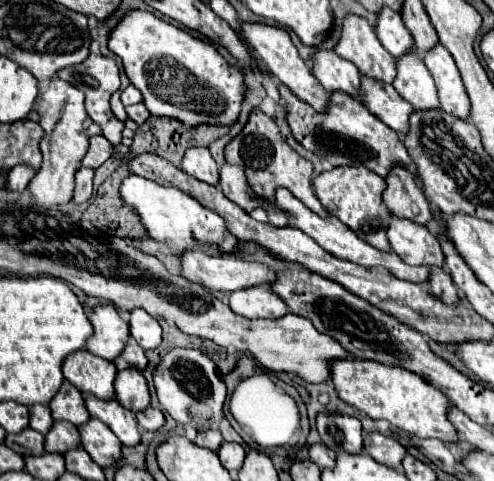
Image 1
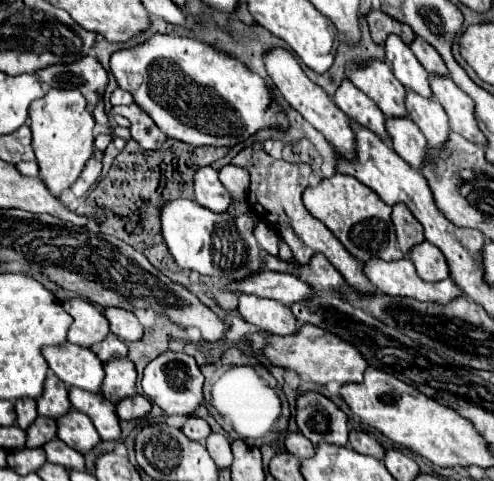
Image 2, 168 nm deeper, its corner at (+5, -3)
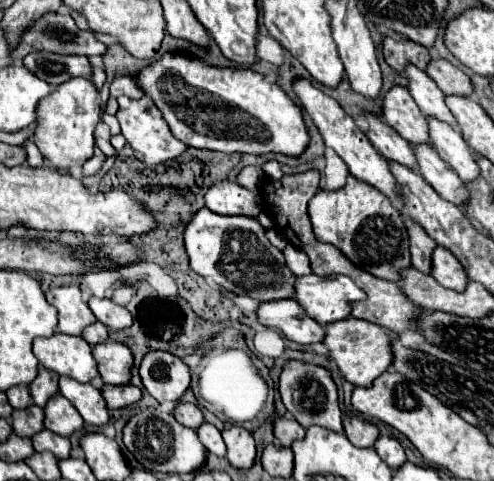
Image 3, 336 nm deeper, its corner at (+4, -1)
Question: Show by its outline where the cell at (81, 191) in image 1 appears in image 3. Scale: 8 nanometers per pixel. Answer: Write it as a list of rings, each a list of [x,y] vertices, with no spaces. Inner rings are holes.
[[[94,148],[94,156],[92,156],[92,158],[88,158],[88,160],[84,162],[84,174],[86,174],[86,176],[90,176],[90,174],[98,172],[98,170],[102,168],[104,160],[106,160],[106,156],[100,152],[100,148]]]

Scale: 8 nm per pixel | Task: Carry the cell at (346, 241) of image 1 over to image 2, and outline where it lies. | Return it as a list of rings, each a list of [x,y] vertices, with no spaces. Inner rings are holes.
[[[405,258],[397,262],[385,262],[385,260],[371,260],[369,264],[363,262],[363,272],[379,292],[387,292],[391,296],[411,296],[421,302],[439,302],[439,304],[445,304],[461,296],[461,290],[449,278],[437,284],[421,280],[415,272],[415,266],[409,264],[409,260]]]

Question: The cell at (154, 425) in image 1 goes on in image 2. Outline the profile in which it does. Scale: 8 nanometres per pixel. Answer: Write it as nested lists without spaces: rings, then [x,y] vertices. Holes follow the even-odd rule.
[[[135,396],[135,398],[127,398],[121,400],[117,404],[117,416],[121,420],[141,420],[151,412],[151,402],[145,396]]]

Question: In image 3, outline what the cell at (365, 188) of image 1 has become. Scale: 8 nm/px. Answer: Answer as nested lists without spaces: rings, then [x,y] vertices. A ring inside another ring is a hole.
[[[348,176],[348,184],[336,192],[320,190],[308,204],[308,216],[318,240],[336,246],[358,268],[376,278],[400,282],[400,272],[410,268],[410,242],[406,224],[396,206],[374,186]]]

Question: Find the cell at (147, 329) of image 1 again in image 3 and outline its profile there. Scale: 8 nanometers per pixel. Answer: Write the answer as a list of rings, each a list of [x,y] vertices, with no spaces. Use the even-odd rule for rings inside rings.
[[[92,296],[88,300],[88,306],[90,306],[92,314],[102,324],[106,324],[106,326],[110,326],[114,330],[122,330],[122,328],[128,328],[132,324],[132,314],[124,306],[116,304],[110,298],[96,298],[96,296]]]

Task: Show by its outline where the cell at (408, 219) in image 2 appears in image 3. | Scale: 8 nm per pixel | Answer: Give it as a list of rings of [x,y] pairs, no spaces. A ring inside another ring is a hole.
[[[414,220],[406,222],[408,234],[410,234],[410,254],[412,254],[412,266],[424,274],[430,274],[430,256],[436,248],[436,242],[424,232],[420,224]]]

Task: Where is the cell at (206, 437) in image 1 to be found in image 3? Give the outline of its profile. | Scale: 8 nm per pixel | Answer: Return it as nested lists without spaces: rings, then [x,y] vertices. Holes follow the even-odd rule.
[[[178,402],[176,408],[174,408],[174,418],[188,426],[188,428],[198,428],[202,422],[204,422],[204,416],[202,416],[202,410],[196,406],[196,404],[188,404],[188,402]]]

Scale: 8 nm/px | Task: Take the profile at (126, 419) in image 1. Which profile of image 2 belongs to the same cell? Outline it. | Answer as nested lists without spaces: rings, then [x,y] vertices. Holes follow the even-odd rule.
[[[69,388],[69,400],[75,410],[91,418],[91,422],[95,424],[103,440],[111,440],[111,442],[121,440],[121,426],[119,426],[117,410],[109,400],[105,400],[101,394],[93,394],[93,392],[77,390],[77,388]]]

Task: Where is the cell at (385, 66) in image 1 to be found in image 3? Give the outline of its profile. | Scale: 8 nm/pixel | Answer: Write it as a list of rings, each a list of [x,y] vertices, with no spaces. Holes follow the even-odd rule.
[[[394,86],[384,98],[384,120],[412,146],[432,144],[428,136],[428,120],[418,110],[418,104],[410,92],[402,86]]]

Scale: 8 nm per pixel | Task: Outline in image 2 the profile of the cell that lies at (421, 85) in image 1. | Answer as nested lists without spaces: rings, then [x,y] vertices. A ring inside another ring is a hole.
[[[417,92],[405,94],[405,106],[409,112],[409,118],[419,126],[419,130],[425,134],[429,146],[441,146],[447,140],[449,134],[449,120],[441,104],[433,100],[425,100],[425,96],[417,96]]]

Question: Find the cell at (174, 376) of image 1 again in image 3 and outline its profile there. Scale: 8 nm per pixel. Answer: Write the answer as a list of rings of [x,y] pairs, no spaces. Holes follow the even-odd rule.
[[[154,350],[146,354],[146,358],[142,358],[138,372],[146,392],[158,402],[178,402],[190,386],[188,366],[174,354]]]

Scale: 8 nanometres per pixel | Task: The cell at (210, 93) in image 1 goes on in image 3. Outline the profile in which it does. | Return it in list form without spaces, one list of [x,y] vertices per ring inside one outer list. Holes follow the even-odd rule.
[[[164,54],[158,62],[146,66],[136,76],[138,86],[154,98],[162,116],[166,118],[172,134],[192,148],[208,148],[224,154],[284,154],[284,156],[300,156],[310,142],[310,134],[304,124],[304,116],[300,106],[294,104],[286,92],[266,76],[250,70],[250,68],[214,68],[204,64],[202,60],[192,60],[184,54]]]

